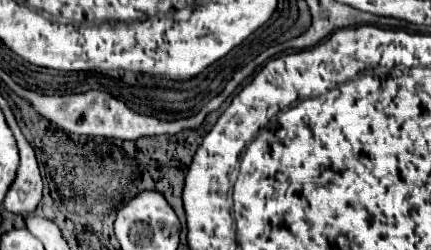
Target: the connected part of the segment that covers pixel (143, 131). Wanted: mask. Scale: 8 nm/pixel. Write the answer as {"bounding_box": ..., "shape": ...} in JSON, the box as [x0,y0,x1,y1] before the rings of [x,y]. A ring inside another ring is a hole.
{"bounding_box":[21,91,221,141],"shape":[[[21,91],[21,97],[25,97],[31,107],[47,121],[51,121],[53,125],[57,125],[61,131],[70,133],[80,137],[87,137],[97,140],[105,139],[127,139],[127,141],[135,141],[139,137],[153,137],[153,135],[175,135],[183,129],[197,129],[201,126],[208,114],[216,111],[221,103],[215,99],[211,99],[203,111],[195,117],[187,117],[187,119],[179,119],[179,121],[159,121],[157,117],[145,117],[139,115],[135,111],[131,111],[125,103],[113,99],[109,93],[105,91],[87,91],[81,95],[41,95],[35,91]]]}

